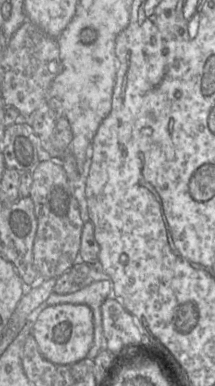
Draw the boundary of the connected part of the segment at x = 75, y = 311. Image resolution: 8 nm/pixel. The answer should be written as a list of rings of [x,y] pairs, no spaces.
[[[57,304],[48,306],[38,316],[32,328],[39,351],[54,365],[67,365],[87,358],[94,340],[93,313],[82,304]]]

